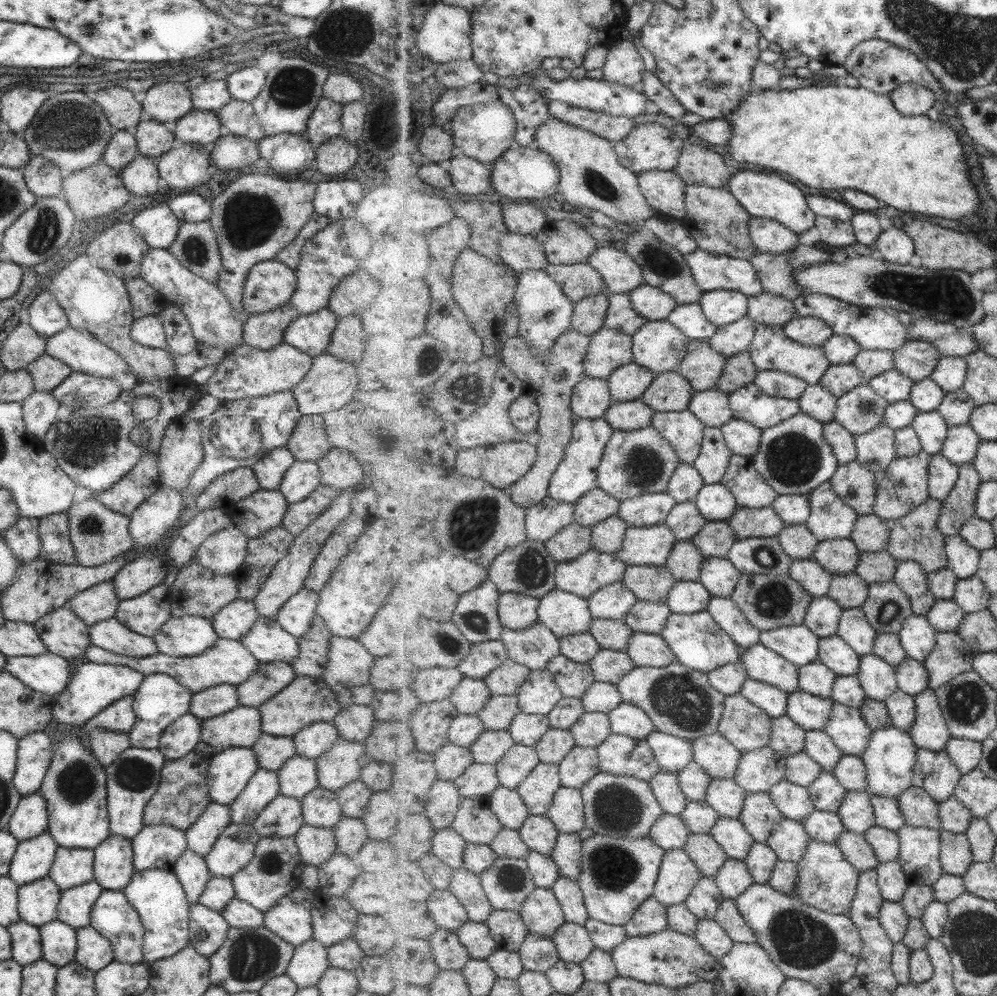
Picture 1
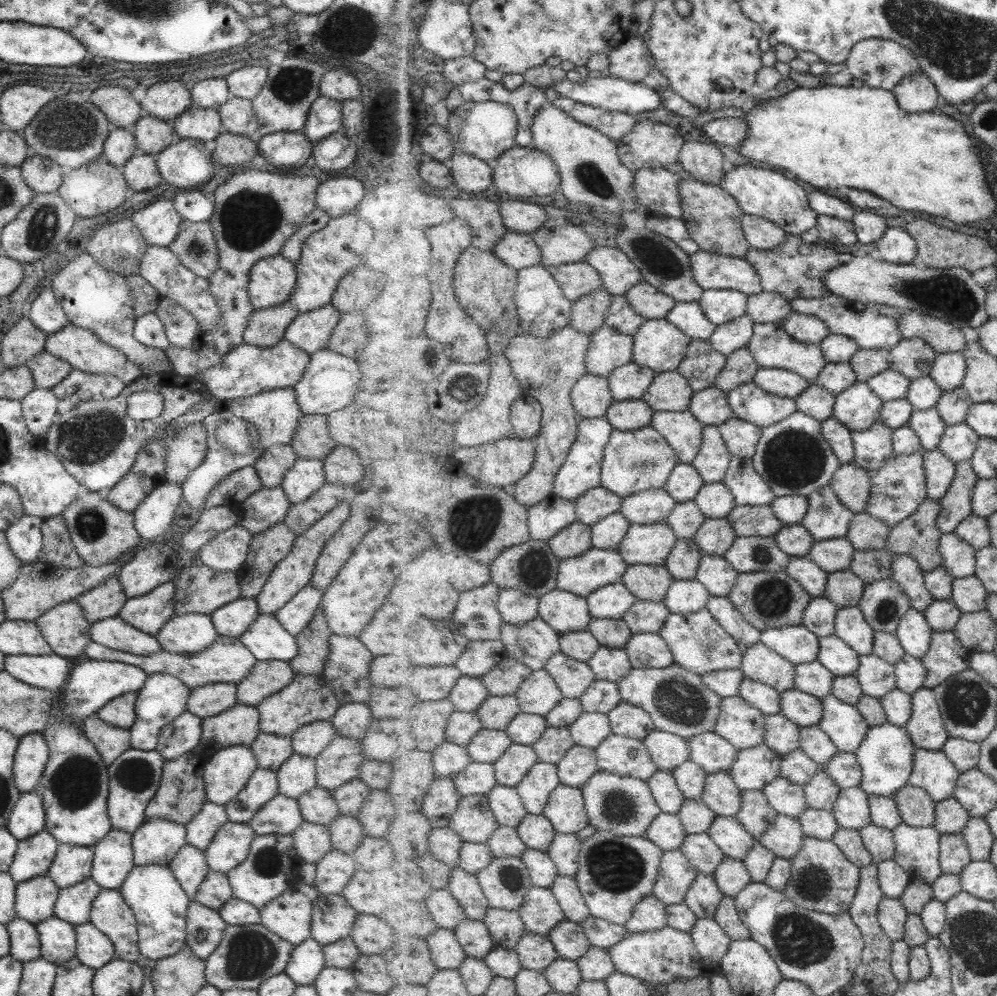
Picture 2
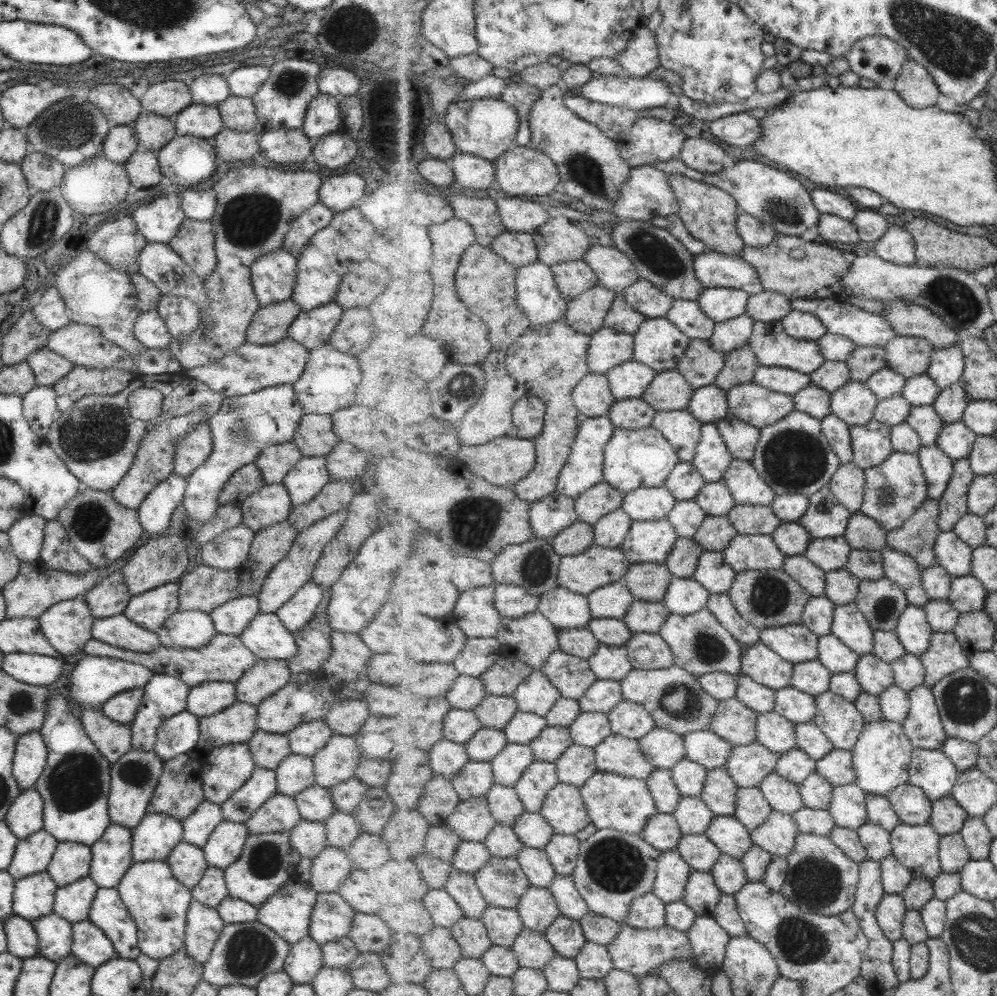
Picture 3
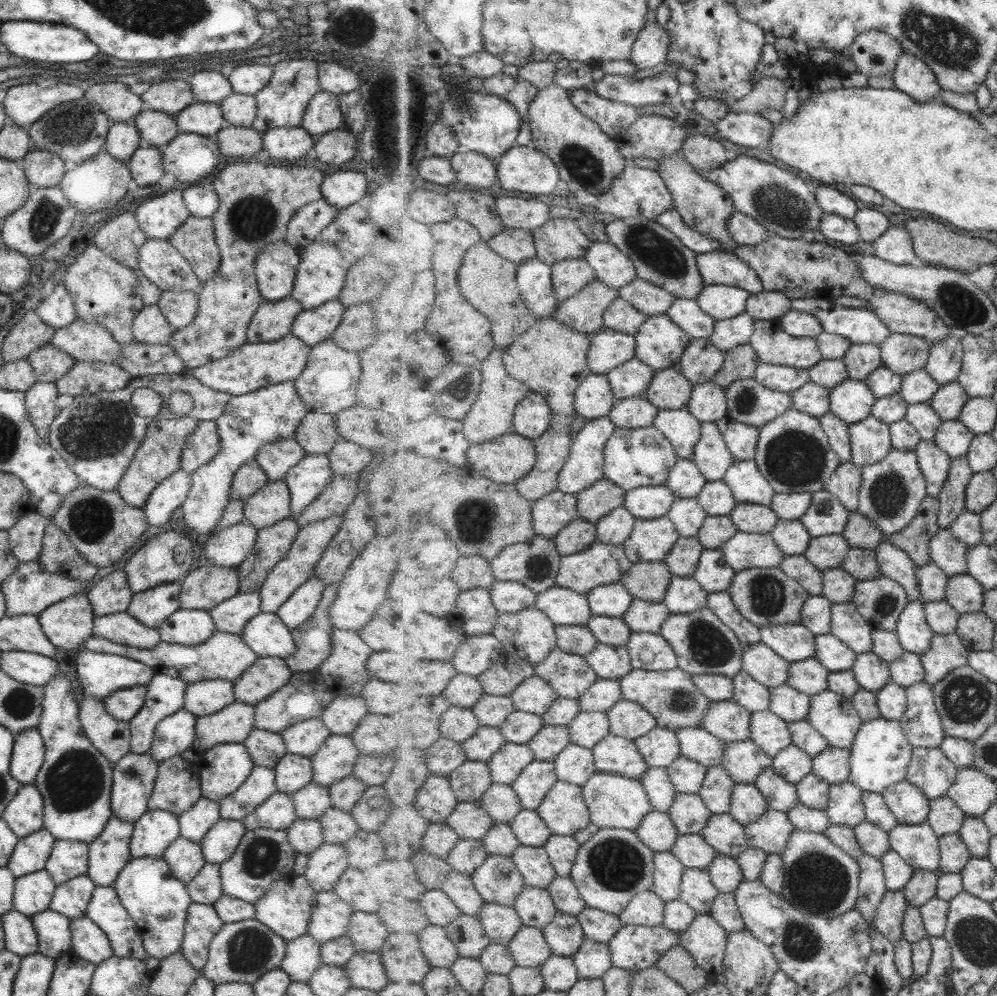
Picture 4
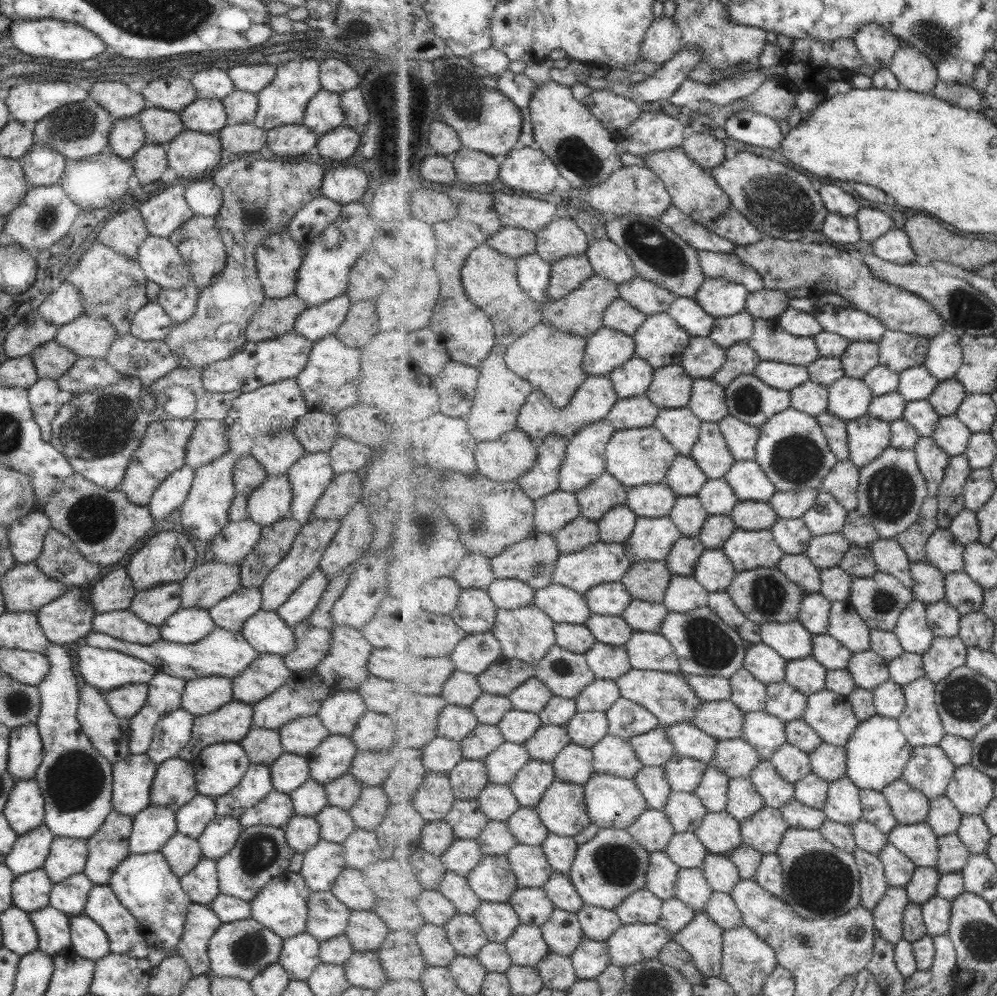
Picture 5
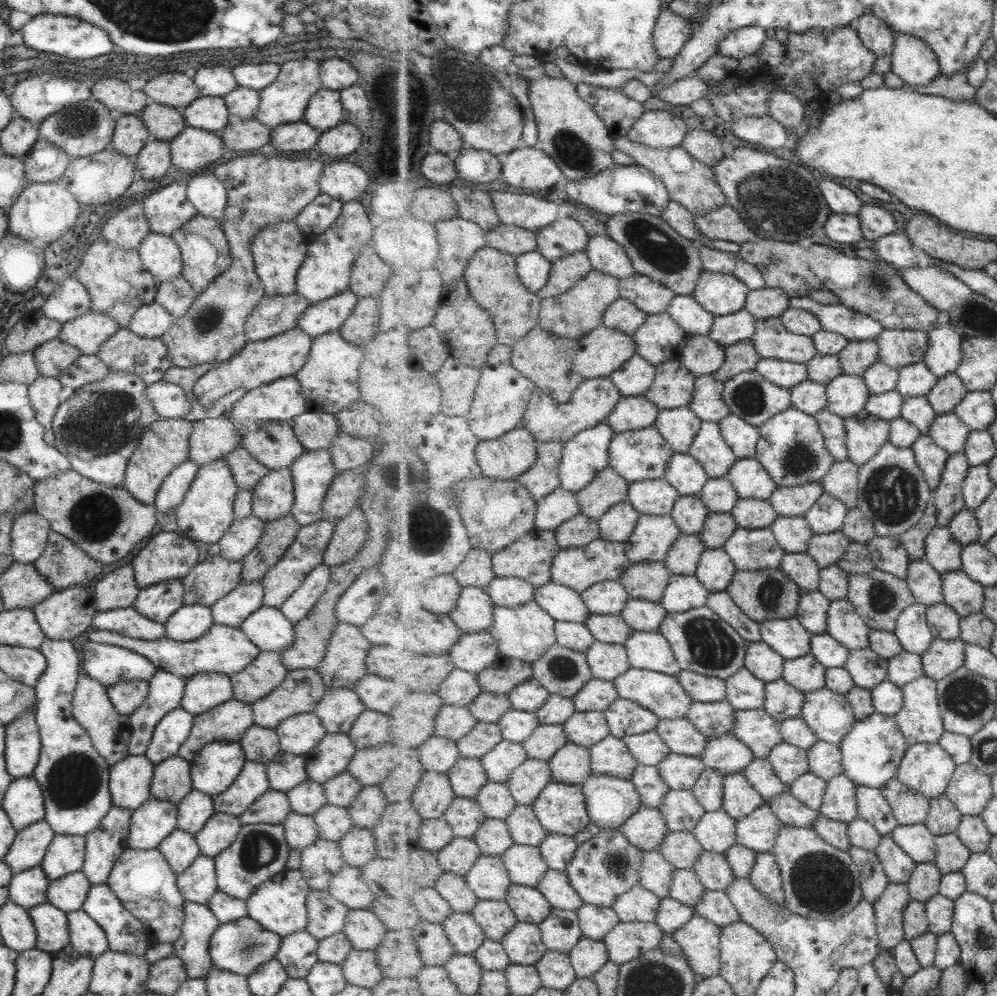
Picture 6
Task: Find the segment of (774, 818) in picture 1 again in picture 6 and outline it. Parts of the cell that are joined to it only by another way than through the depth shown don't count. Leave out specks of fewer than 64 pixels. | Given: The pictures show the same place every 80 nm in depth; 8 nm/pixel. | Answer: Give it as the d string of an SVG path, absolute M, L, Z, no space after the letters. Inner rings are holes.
M729 774L724 777L724 808L734 819L743 818L756 811L764 798L751 784L751 781L741 774Z

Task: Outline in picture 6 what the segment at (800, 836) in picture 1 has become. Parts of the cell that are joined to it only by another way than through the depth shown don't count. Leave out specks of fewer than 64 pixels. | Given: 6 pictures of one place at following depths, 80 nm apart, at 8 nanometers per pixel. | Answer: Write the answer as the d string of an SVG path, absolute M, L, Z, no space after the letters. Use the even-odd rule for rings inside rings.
M764 802L756 811L736 819L736 842L752 848L756 853L771 853L784 825L770 804Z

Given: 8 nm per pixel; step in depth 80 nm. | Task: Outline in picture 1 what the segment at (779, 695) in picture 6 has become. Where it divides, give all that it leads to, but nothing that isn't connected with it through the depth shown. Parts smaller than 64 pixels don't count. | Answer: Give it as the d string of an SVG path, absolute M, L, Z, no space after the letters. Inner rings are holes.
M797 690L789 693L787 716L801 728L807 730L826 730L831 717L834 700L814 696L813 693Z

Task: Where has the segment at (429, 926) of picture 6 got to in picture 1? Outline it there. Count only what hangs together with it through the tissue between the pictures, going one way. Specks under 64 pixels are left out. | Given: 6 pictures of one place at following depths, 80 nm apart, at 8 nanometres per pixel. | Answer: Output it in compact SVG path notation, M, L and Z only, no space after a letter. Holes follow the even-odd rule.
M440 929L428 942L441 970L462 970L470 960L469 952L460 942L457 932Z

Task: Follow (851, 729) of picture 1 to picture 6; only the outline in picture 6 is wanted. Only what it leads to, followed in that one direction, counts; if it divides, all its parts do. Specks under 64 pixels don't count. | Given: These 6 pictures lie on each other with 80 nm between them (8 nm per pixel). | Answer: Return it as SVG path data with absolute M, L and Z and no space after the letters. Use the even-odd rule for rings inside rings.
M827 687L807 693L801 718L821 740L836 745L857 722L848 697Z

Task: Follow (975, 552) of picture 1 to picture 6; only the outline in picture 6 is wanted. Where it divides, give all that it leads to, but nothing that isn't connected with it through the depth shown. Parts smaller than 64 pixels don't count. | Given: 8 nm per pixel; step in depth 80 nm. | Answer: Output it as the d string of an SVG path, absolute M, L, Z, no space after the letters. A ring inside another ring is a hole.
M935 527L926 539L925 559L941 574L960 571L964 545L952 535L950 527Z

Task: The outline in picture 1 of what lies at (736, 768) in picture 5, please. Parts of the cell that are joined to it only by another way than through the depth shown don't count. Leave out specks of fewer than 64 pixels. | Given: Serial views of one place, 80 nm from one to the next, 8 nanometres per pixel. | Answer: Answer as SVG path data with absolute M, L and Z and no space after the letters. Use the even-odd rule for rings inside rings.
M765 746L744 753L735 780L747 793L769 793L786 778L786 773L786 756Z

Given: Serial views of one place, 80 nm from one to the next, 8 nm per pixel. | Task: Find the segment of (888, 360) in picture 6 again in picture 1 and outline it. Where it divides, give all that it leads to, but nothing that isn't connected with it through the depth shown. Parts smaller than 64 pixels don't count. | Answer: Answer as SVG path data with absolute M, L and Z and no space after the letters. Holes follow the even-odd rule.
M911 338L895 351L896 369L914 381L929 378L940 363L942 352L930 342Z

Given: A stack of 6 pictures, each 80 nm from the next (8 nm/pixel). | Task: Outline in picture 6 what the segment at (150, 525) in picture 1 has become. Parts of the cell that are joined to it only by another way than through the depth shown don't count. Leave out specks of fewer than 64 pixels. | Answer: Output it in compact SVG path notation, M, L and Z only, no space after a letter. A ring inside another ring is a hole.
M187 460L171 471L157 489L153 505L156 512L164 513L170 508L177 507L183 501L185 493L193 483L198 468L197 465Z

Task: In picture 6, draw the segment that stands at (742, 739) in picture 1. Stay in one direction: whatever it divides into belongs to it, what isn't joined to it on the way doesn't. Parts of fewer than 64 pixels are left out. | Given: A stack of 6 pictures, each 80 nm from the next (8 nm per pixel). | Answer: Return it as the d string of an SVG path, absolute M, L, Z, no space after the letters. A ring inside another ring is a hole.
M693 701L688 716L705 736L723 736L733 734L736 724L736 710L729 701L716 703Z

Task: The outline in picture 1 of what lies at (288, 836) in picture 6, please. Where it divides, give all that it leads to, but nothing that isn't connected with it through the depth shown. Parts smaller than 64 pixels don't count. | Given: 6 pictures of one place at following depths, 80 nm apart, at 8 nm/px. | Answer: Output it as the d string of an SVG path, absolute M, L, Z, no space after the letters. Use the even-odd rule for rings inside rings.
M303 824L292 839L305 865L318 867L333 853L337 852L332 829L315 828Z

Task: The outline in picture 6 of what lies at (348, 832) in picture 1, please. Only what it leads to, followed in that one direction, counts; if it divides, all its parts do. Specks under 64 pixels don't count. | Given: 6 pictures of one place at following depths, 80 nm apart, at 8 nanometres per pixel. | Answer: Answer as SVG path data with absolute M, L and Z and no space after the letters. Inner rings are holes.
M329 804L318 808L311 817L317 825L318 838L334 843L341 840L341 837L354 825L345 808Z

